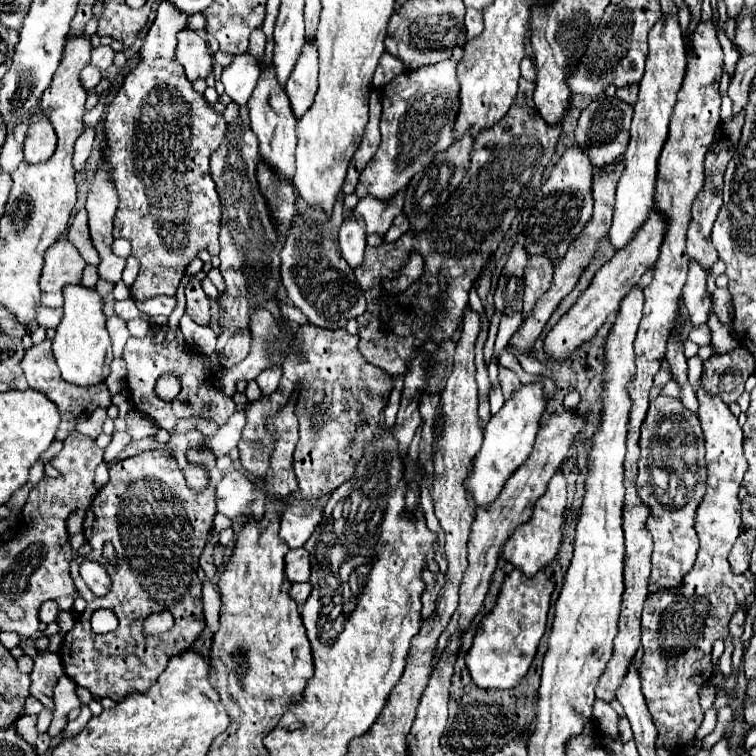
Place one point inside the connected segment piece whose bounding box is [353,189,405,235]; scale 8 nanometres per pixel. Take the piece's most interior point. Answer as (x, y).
(378, 215)

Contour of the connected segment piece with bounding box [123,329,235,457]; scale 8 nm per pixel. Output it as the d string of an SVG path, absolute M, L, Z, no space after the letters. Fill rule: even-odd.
M149 329L149 333L145 337L129 337L129 341L125 343L123 349L123 359L127 363L129 375L127 375L127 387L129 387L129 395L133 401L133 409L145 413L147 417L151 417L161 429L169 431L171 439L169 439L169 447L175 449L175 457L185 457L187 449L199 447L203 445L203 433L197 429L189 429L183 435L175 435L175 423L179 419L187 419L187 417L203 417L207 421L215 421L219 425L223 425L233 413L235 413L235 401L231 397L227 397L221 389L215 387L213 383L213 373L207 369L203 357L199 351L189 349L189 347L179 347L177 341L171 343L161 343L155 345L153 343L153 331ZM172 372L179 377L181 381L181 393L177 401L165 403L155 395L155 381L161 373ZM181 399L189 399L189 405L185 405Z

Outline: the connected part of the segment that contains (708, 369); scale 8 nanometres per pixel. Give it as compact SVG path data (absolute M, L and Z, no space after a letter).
M735 347L725 355L715 355L703 363L701 383L711 395L719 395L727 405L733 403L745 389L745 381L755 371L753 355L747 347Z

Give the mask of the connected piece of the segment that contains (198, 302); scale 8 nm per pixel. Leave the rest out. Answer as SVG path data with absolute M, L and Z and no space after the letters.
M195 275L191 283L185 287L185 297L187 297L187 315L197 323L197 325L209 325L209 299L205 291L201 289L201 275Z

